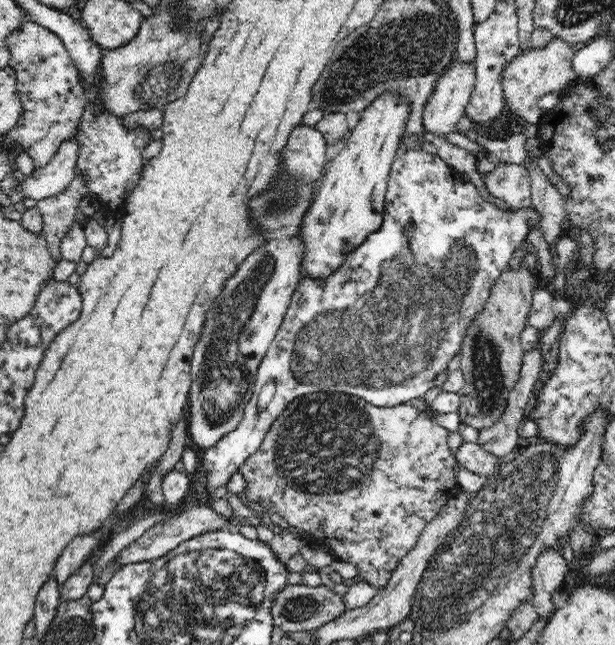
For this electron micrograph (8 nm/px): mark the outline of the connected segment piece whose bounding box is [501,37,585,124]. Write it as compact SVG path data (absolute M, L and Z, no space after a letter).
M553 37L547 46L521 52L502 73L502 86L505 102L508 102L507 114L517 115L529 123L539 124L547 113L540 108L538 99L550 92L561 92L575 80L575 70L571 66L576 51L585 44L568 43L560 37Z

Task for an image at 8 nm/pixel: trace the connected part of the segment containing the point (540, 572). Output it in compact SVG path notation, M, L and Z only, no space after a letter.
M546 549L537 560L533 568L533 605L538 616L548 622L555 611L553 597L555 592L564 583L565 576L571 565L558 551Z

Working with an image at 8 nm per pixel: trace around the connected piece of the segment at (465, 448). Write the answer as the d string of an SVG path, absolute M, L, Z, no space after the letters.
M466 442L458 450L457 462L470 472L490 479L498 474L503 460L490 452L484 451L477 443L468 444Z

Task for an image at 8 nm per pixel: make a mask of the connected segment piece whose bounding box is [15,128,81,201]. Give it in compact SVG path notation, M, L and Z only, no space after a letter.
M76 128L76 134L62 142L54 158L46 166L36 169L26 180L19 181L15 191L38 201L60 194L77 176L77 160L81 150L78 133L79 128Z

